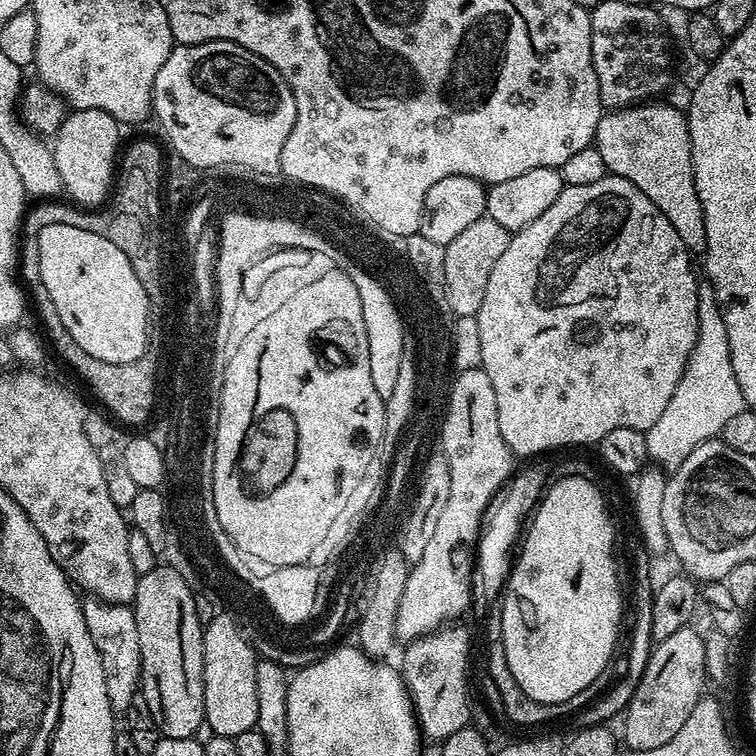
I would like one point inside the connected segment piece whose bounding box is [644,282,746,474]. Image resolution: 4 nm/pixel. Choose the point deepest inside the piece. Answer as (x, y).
(707, 395)

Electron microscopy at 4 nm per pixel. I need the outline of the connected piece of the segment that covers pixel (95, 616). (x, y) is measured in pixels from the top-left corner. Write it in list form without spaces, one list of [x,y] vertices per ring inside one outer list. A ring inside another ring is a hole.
[[[87,597],[82,606],[87,630],[98,647],[99,658],[102,659],[112,711],[116,714],[127,713],[130,702],[140,690],[141,647],[138,646],[135,611],[127,605],[106,603],[96,597]]]

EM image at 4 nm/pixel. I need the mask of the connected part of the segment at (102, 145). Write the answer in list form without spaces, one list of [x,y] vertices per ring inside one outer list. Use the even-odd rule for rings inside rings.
[[[106,110],[69,111],[62,126],[56,131],[50,147],[58,168],[61,186],[77,205],[100,206],[109,199],[114,188],[114,173],[118,167],[121,125]]]

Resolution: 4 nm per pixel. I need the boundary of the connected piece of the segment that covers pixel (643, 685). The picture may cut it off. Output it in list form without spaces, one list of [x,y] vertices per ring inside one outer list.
[[[689,626],[670,634],[670,638],[655,641],[648,653],[646,670],[622,713],[624,720],[624,744],[629,753],[638,750],[654,750],[666,746],[694,710],[694,706],[705,695],[704,684],[704,636]]]

